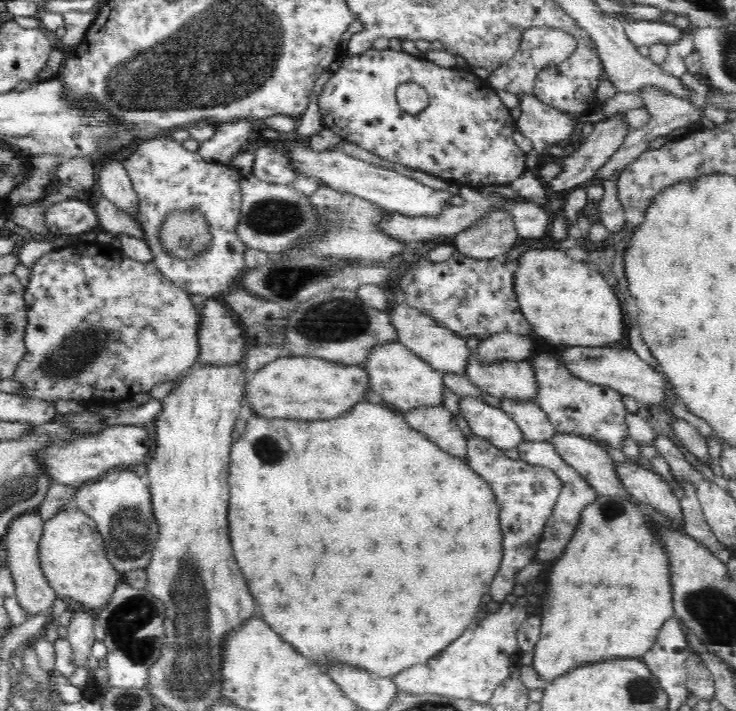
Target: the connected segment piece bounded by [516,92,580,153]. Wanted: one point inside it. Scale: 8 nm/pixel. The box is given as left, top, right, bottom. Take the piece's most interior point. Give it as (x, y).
(543, 125)

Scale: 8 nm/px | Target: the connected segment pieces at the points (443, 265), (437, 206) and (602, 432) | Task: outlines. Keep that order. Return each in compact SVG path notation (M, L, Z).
M458 250L443 262L421 258L396 284L403 294L400 301L423 311L440 326L453 330L463 339L474 336L482 341L496 332L532 336L532 325L520 312L513 292L512 270L508 270L504 263L499 258L472 258Z
M295 141L284 143L284 147L286 147L286 157L290 159L290 165L298 175L314 178L319 186L324 185L342 193L356 195L394 214L408 217L440 217L447 208L444 202L457 192L455 184L451 184L446 191L436 190L394 170L376 167L354 158L345 153L342 147L336 146L335 149L318 152L310 147L297 145Z
M548 350L537 353L531 365L537 374L538 392L535 401L546 412L551 423L557 426L558 431L576 433L584 438L592 437L612 448L623 450L624 440L629 436L628 426L625 425L629 413L617 390L576 378Z

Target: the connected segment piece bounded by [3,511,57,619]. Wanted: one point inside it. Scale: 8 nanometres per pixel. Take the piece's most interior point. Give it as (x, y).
(32, 591)

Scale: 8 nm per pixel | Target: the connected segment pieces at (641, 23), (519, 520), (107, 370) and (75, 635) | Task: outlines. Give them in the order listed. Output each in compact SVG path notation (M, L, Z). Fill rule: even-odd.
M628 20L623 22L624 32L628 39L638 46L652 46L660 43L670 46L681 40L687 31L682 30L671 23L664 23L661 20Z
M474 434L466 438L466 442L467 462L472 470L490 485L499 506L500 526L504 534L504 558L498 574L492 580L490 594L492 594L492 600L502 602L508 594L514 592L516 574L535 558L538 540L561 492L562 481L553 470L545 466L528 464L521 459L510 459L502 450Z
M106 239L98 241L96 244L90 244L90 248L82 244L72 244L72 248L56 249L56 252L46 253L42 256L36 266L32 268L32 280L26 284L24 290L24 301L26 301L26 317L28 317L28 326L24 328L24 358L22 364L16 364L16 380L24 384L24 396L34 396L42 398L40 401L54 402L58 398L74 398L74 400L88 400L88 402L100 402L104 404L114 404L118 398L129 398L132 394L148 393L156 384L176 380L180 374L190 370L200 354L196 340L196 330L200 324L200 313L196 312L196 306L190 299L190 294L183 288L176 286L169 278L160 273L158 269L149 262L136 261L124 255L119 249L104 250Z
M74 611L73 619L67 627L67 639L73 650L73 664L88 669L88 658L92 654L92 644L95 643L94 625L97 622L92 614Z

